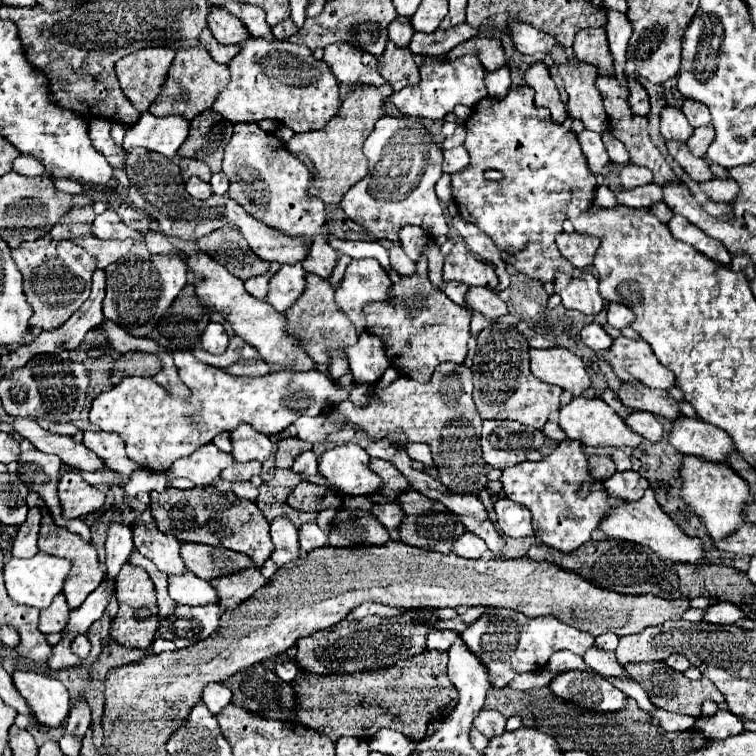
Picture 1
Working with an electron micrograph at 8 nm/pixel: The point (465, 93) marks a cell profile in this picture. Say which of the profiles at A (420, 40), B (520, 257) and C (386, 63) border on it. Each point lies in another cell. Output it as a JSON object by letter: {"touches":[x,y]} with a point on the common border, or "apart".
{"A":{"touches":[433,55]},"B":{"touches":[480,99]},"C":{"touches":[411,84]}}

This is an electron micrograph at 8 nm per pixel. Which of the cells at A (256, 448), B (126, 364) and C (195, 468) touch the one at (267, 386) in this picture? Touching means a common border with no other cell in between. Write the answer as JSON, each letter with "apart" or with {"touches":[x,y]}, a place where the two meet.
{"A":{"touches":[251,427]},"B":{"touches":[133,376]},"C":{"touches":[187,455]}}

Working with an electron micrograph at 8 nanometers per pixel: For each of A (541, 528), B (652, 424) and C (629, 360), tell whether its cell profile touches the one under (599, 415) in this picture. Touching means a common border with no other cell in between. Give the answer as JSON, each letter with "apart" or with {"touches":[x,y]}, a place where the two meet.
{"A":{"touches":[577,441]},"B":{"touches":[632,429]},"C":"apart"}

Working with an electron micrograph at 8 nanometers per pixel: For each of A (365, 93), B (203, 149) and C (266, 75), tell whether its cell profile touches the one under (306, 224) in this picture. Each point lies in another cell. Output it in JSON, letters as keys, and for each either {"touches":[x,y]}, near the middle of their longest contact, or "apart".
{"A":{"touches":[314,196]},"B":{"touches":[225,147]},"C":{"touches":[245,122]}}

